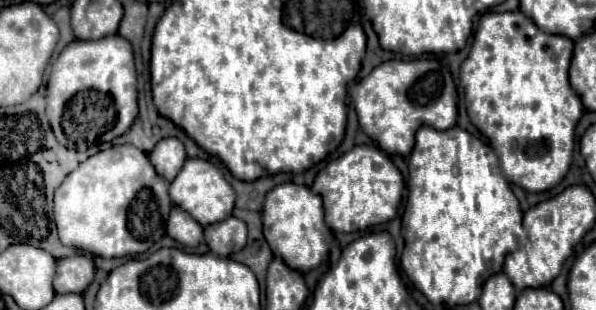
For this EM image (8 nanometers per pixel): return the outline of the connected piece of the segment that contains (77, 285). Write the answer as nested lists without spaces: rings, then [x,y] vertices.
[[[74,255],[58,261],[54,291],[56,293],[84,293],[94,279],[94,261],[86,255]]]

